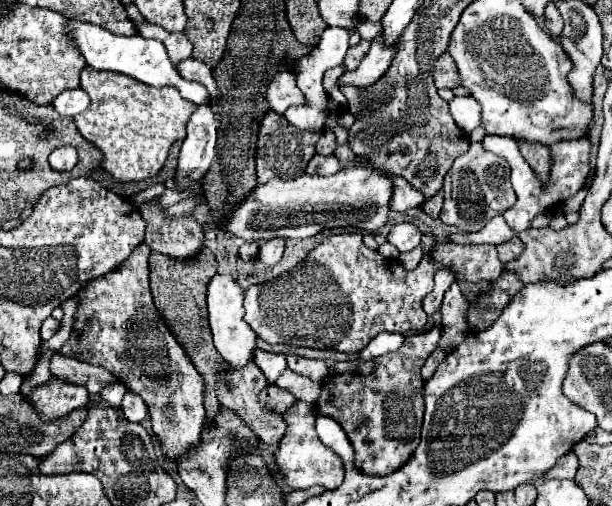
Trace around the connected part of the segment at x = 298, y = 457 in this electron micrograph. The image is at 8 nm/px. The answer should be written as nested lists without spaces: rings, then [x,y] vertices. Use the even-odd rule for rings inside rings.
[[[296,401],[296,405],[288,409],[288,413],[282,413],[288,429],[278,445],[278,451],[274,453],[274,461],[282,481],[290,489],[310,489],[314,485],[322,485],[324,489],[338,489],[344,481],[344,465],[340,463],[340,457],[332,449],[324,447],[316,437],[314,415],[314,407],[304,401]]]

